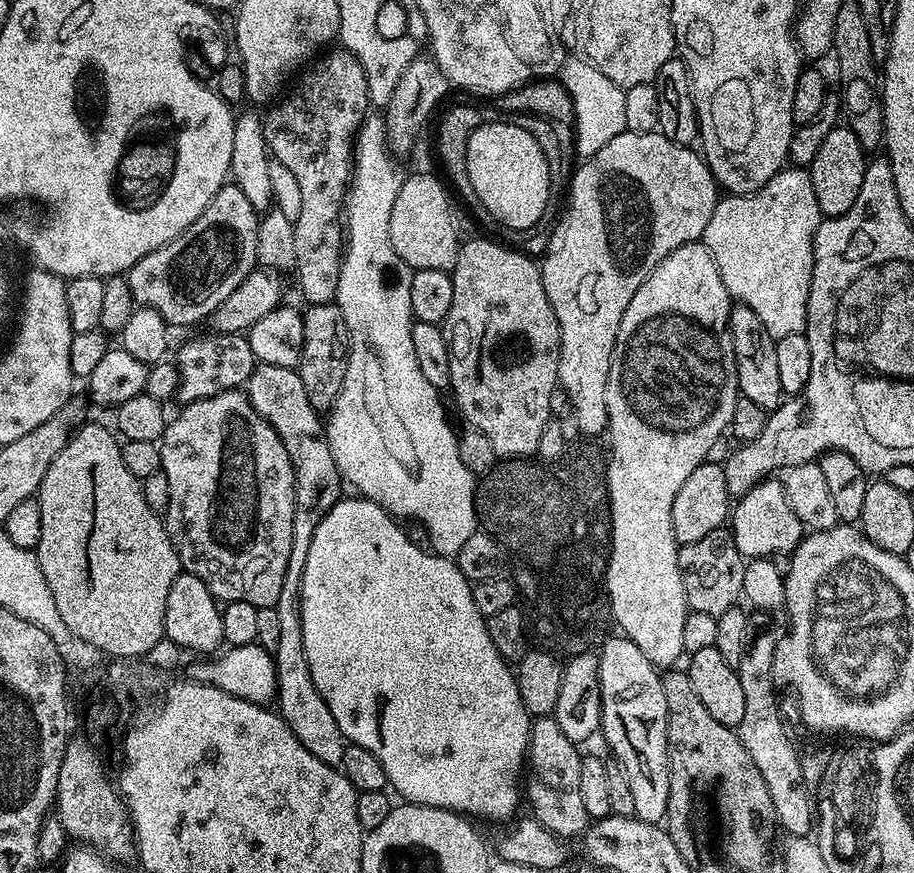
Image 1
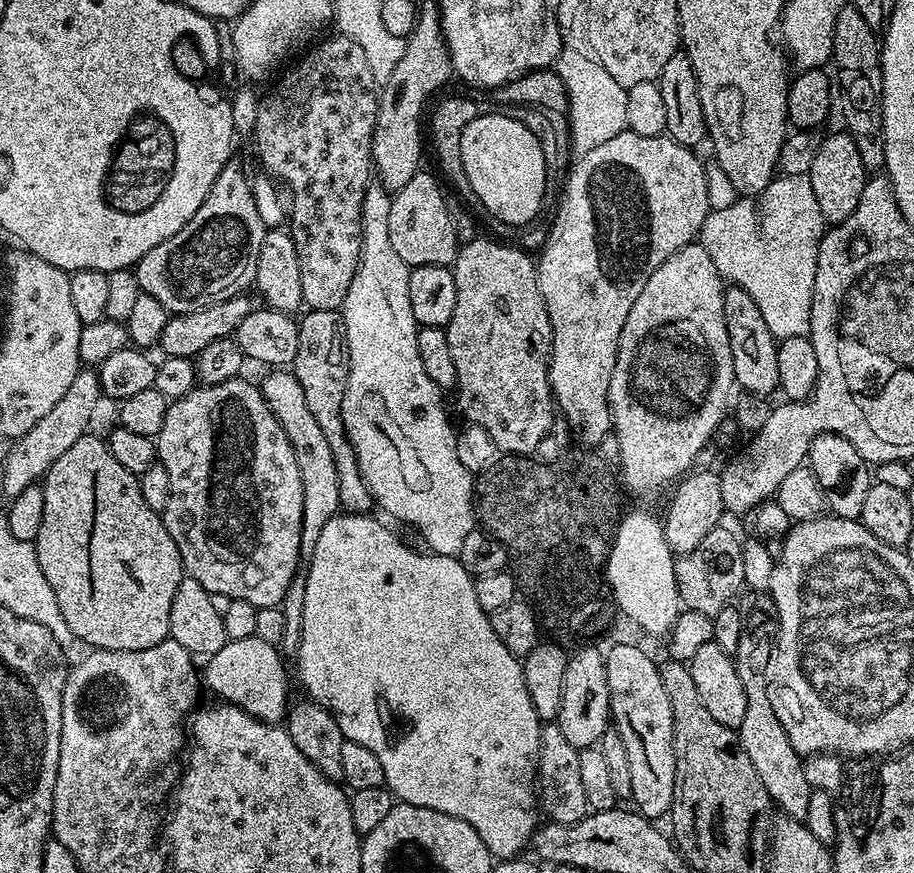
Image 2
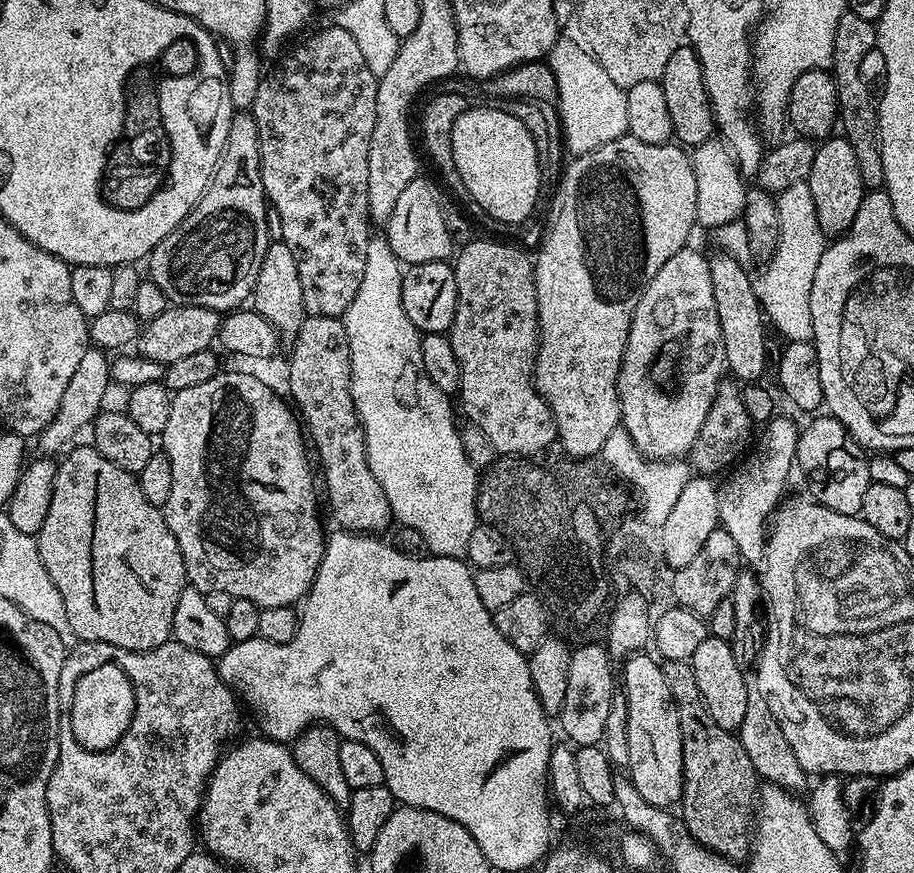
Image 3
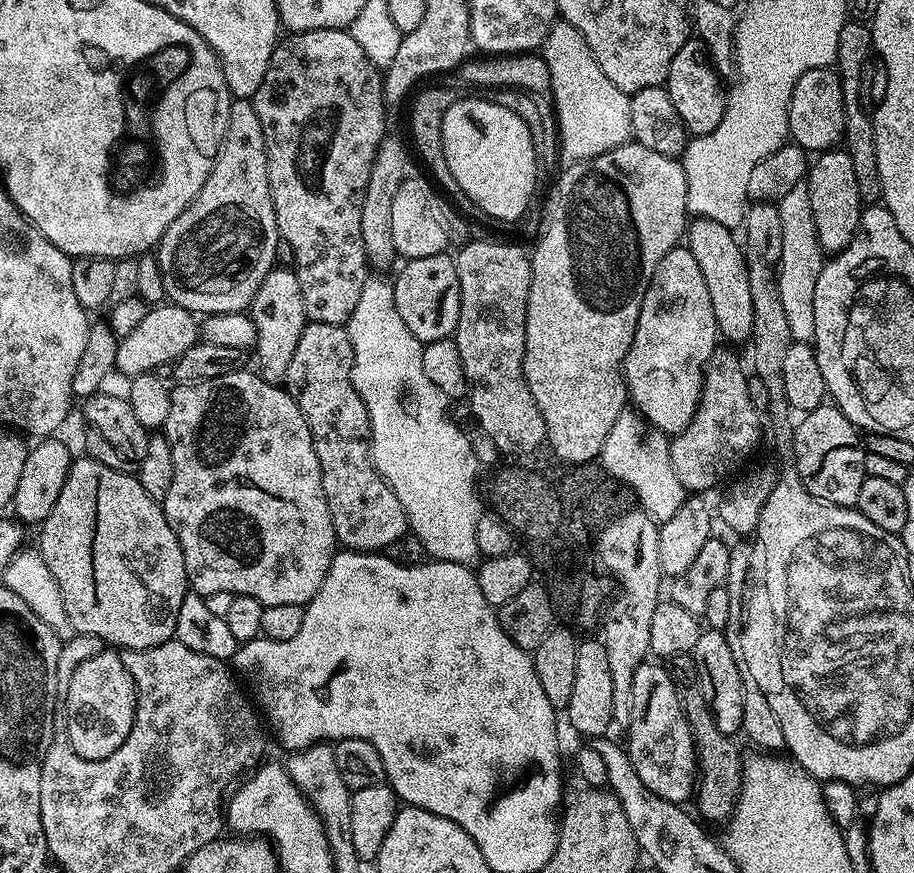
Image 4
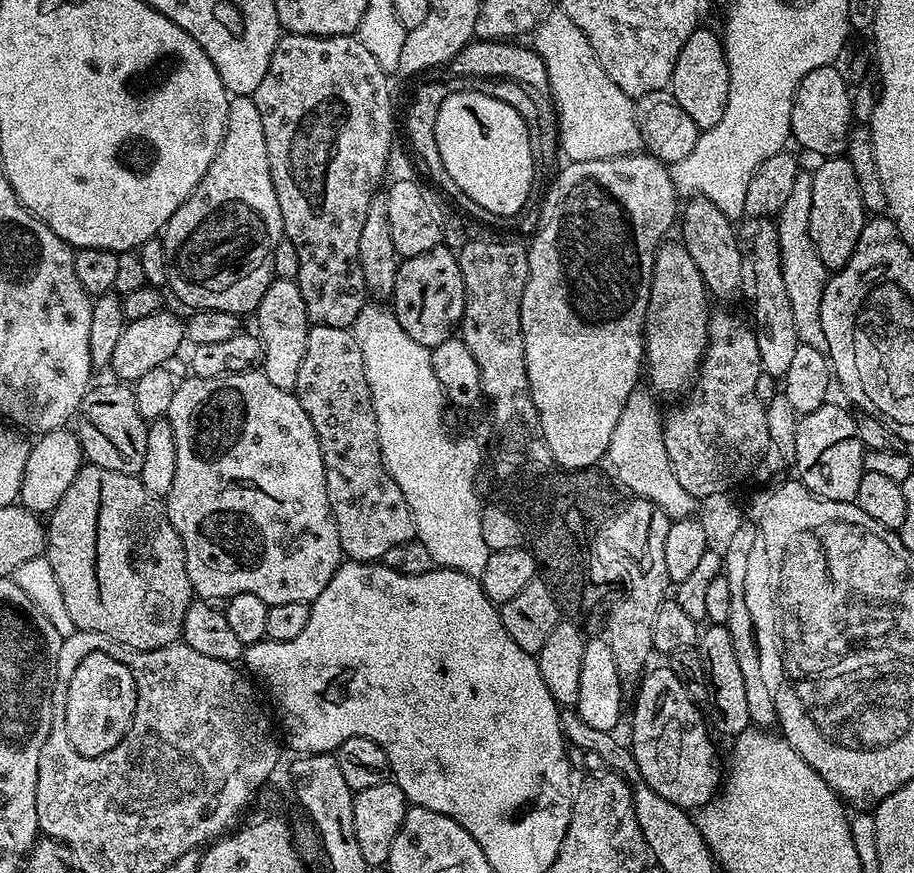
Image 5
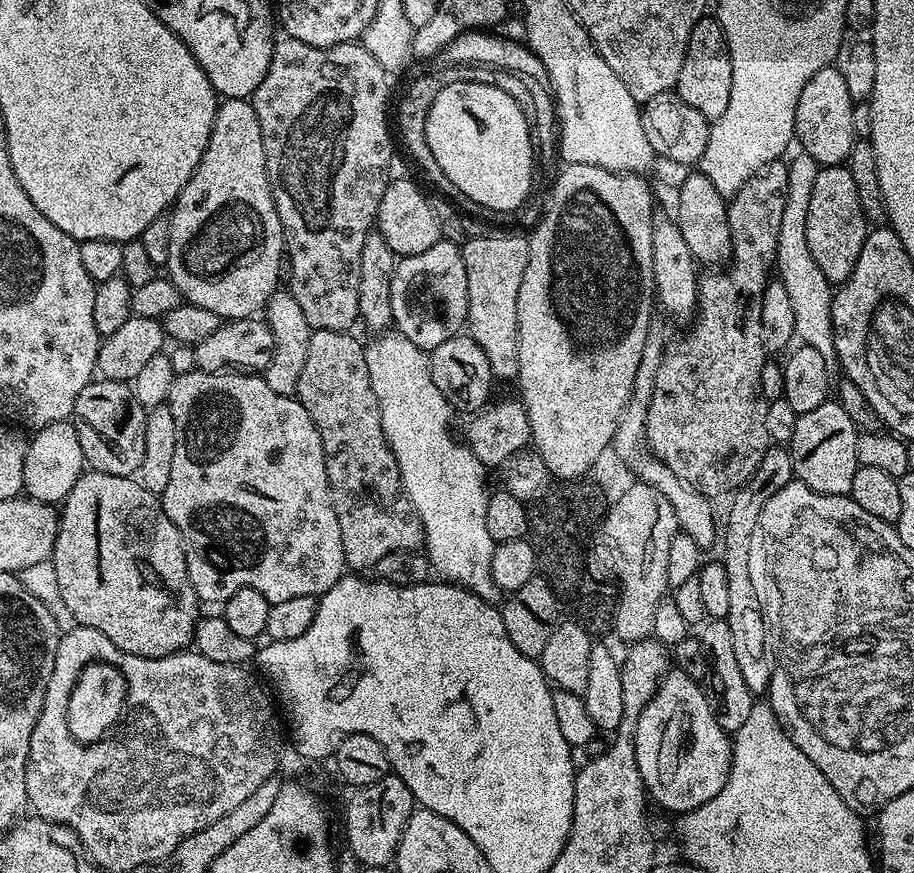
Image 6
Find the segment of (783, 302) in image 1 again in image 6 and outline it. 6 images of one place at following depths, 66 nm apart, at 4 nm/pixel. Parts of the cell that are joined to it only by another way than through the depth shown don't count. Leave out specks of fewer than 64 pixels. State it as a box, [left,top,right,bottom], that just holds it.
[778,154,836,362]

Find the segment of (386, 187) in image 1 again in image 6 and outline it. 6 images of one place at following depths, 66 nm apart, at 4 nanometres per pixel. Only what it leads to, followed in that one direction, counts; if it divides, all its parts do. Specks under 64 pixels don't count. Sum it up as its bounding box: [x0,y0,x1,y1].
[366,334,502,602]

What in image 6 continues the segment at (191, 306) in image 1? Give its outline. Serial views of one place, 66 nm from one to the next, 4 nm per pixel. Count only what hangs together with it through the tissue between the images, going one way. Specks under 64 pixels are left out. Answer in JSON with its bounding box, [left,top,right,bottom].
[166,98,286,322]

